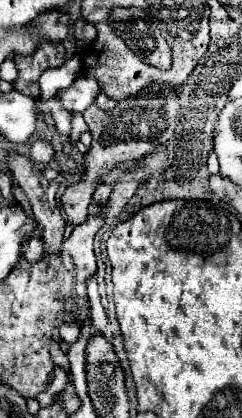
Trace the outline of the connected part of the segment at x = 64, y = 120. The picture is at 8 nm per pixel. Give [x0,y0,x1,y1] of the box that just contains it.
[37,97,73,137]

